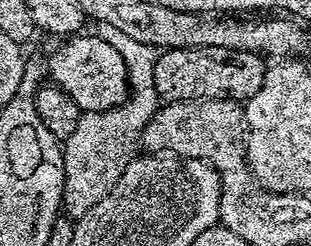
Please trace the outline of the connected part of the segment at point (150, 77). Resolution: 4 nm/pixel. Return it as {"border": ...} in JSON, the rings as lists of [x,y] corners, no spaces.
{"border":[[[99,23],[98,35],[118,55],[128,68],[128,98],[116,109],[107,109],[102,113],[84,113],[78,119],[74,133],[62,141],[64,155],[64,199],[62,209],[69,218],[79,219],[83,213],[90,211],[94,203],[102,203],[108,192],[118,183],[122,171],[133,160],[132,144],[140,139],[140,132],[156,114],[158,98],[154,87],[154,63],[158,53],[146,43],[130,39],[130,35],[110,27],[110,23]]]}

